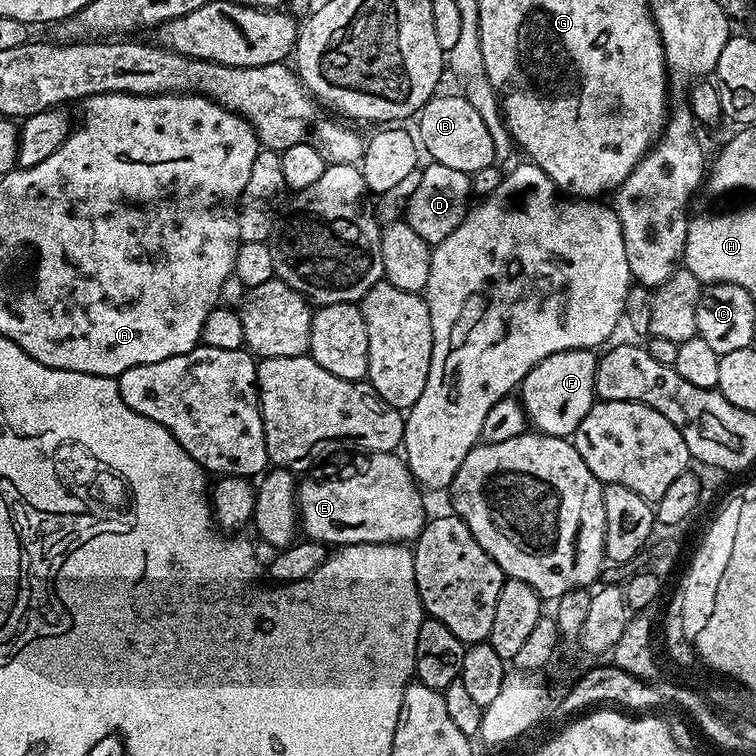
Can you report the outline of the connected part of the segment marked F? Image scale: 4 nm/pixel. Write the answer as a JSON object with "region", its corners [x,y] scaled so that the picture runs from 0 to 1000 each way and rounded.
{"region":[[[750,460],[747,466],[717,474],[689,505],[685,528],[697,557],[721,577],[758,578],[770,554],[790,533],[786,500],[790,467],[782,460]]]}

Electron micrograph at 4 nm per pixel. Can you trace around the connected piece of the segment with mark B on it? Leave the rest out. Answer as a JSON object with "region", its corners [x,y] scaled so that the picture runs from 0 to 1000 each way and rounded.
{"region":[[[607,124],[582,126],[573,126],[553,149],[553,160],[556,159],[553,185],[560,200],[562,196],[575,216],[620,230],[643,225],[643,220],[656,217],[653,187],[648,184],[648,172],[643,172],[643,161],[638,161],[632,146],[627,146],[627,140],[622,140],[622,135],[616,135]]]}

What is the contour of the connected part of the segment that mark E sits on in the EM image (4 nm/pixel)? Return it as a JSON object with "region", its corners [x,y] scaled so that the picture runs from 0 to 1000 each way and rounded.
{"region":[[[488,598],[475,607],[472,614],[452,620],[450,630],[396,636],[394,693],[401,708],[430,722],[549,716],[563,692],[562,652],[546,632],[533,602]]]}

